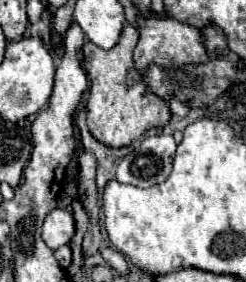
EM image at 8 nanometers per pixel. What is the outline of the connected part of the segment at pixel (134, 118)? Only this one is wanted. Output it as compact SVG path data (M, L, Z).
M132 24L122 28L120 40L114 48L102 50L92 42L82 46L84 52L84 66L86 74L90 76L90 96L86 102L86 116L88 116L88 130L90 134L108 148L122 148L138 140L148 128L164 128L170 122L170 108L168 102L160 100L154 94L146 94L140 74L134 68L132 50L138 42L138 30Z

